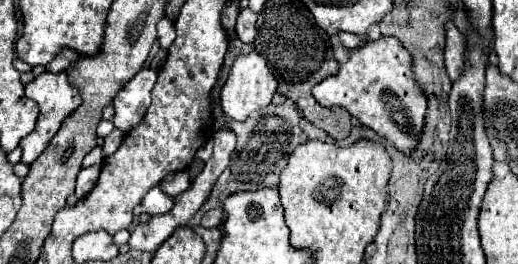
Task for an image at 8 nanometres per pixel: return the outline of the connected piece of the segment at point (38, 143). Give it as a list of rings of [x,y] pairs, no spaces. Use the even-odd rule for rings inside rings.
[[[43,72],[41,76],[37,76],[33,82],[29,82],[29,84],[25,86],[25,96],[31,98],[33,102],[37,102],[37,106],[39,106],[39,120],[37,120],[35,130],[33,130],[31,134],[27,134],[27,136],[19,142],[19,148],[21,148],[21,152],[23,152],[21,162],[29,166],[29,164],[31,164],[33,160],[37,160],[39,154],[47,148],[49,140],[51,140],[51,138],[55,136],[55,132],[59,130],[63,118],[69,116],[79,104],[75,104],[75,90],[73,90],[73,86],[67,84],[65,72],[59,72],[59,74]]]

